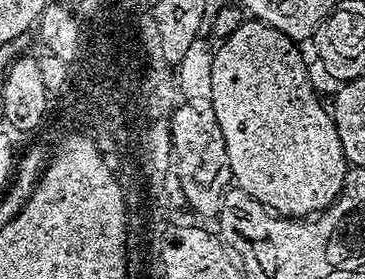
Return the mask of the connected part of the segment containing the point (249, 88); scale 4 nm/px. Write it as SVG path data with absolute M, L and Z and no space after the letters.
M251 18L218 47L214 49L210 102L225 138L232 181L264 208L283 218L311 218L330 208L341 194L349 165L341 150L341 138L337 138L335 121L330 111L319 105L311 89L311 76L299 53L300 45Z

